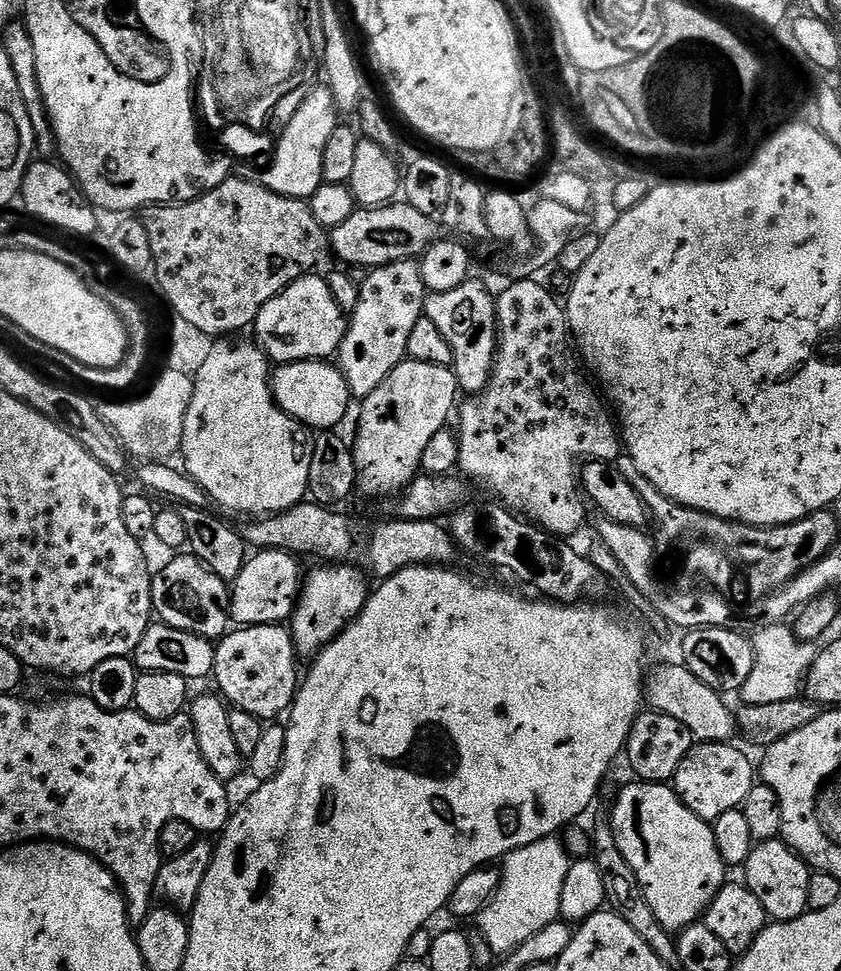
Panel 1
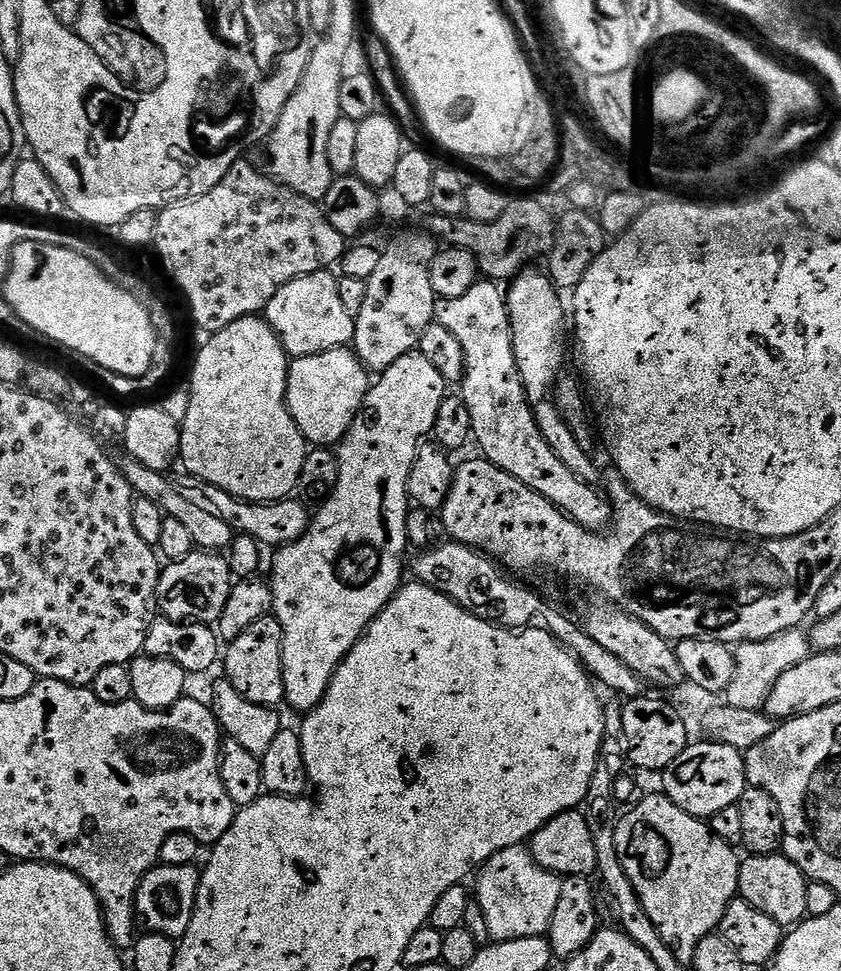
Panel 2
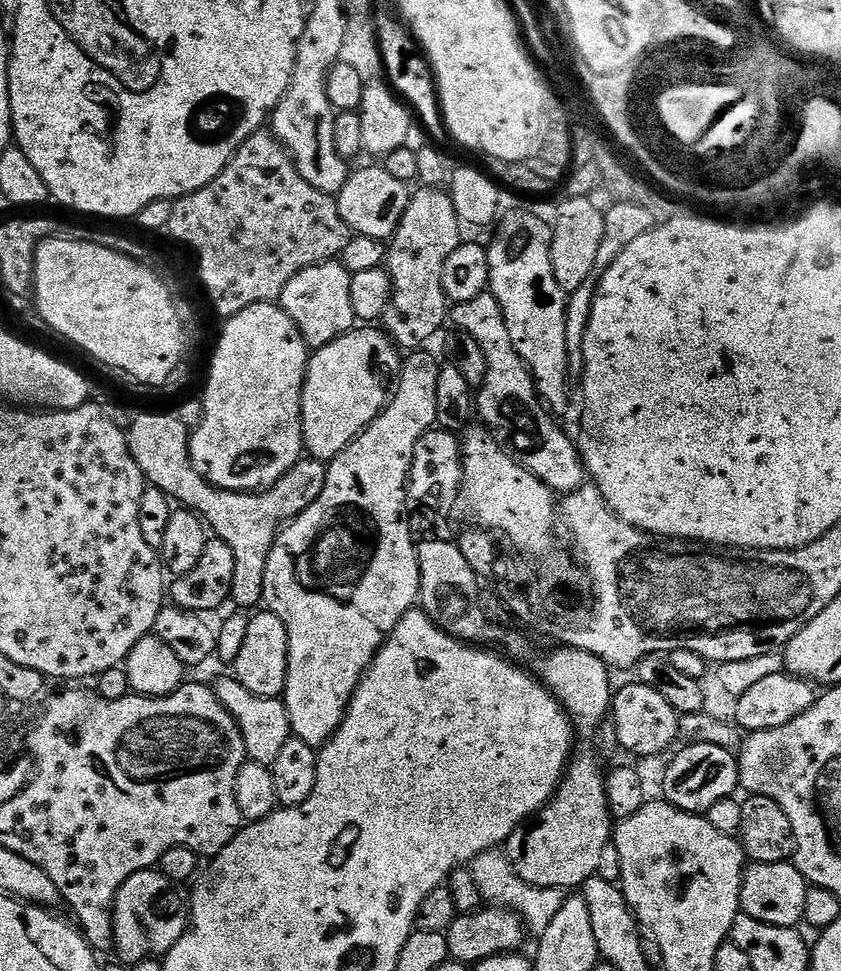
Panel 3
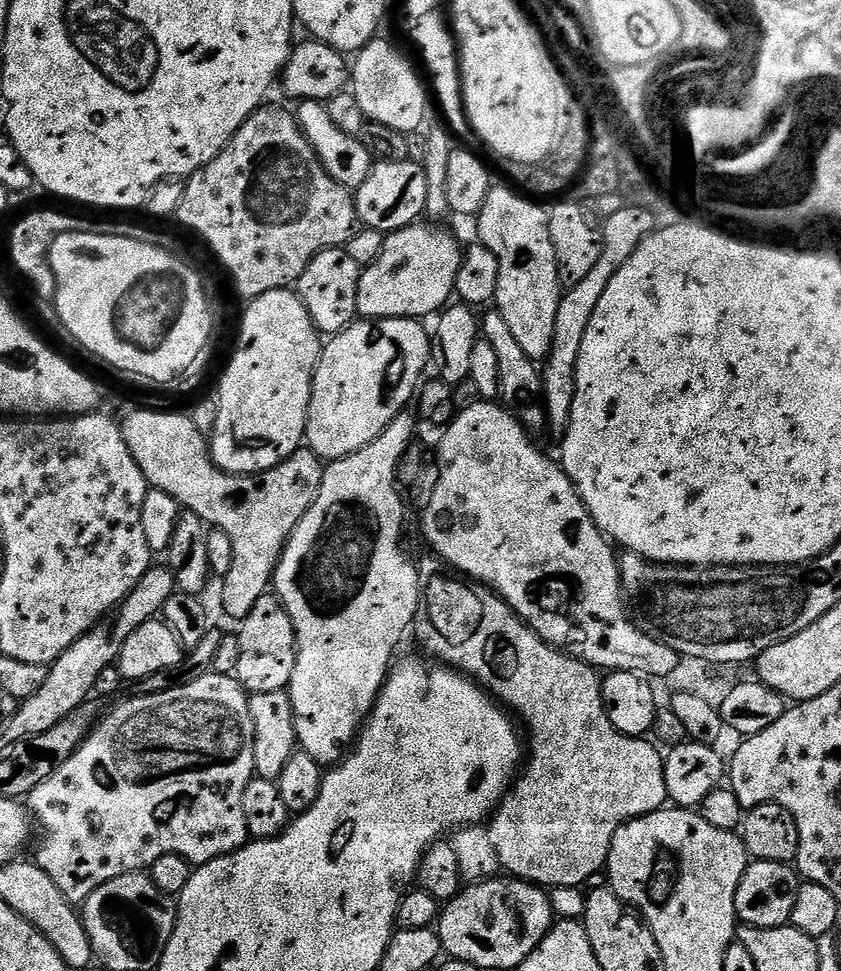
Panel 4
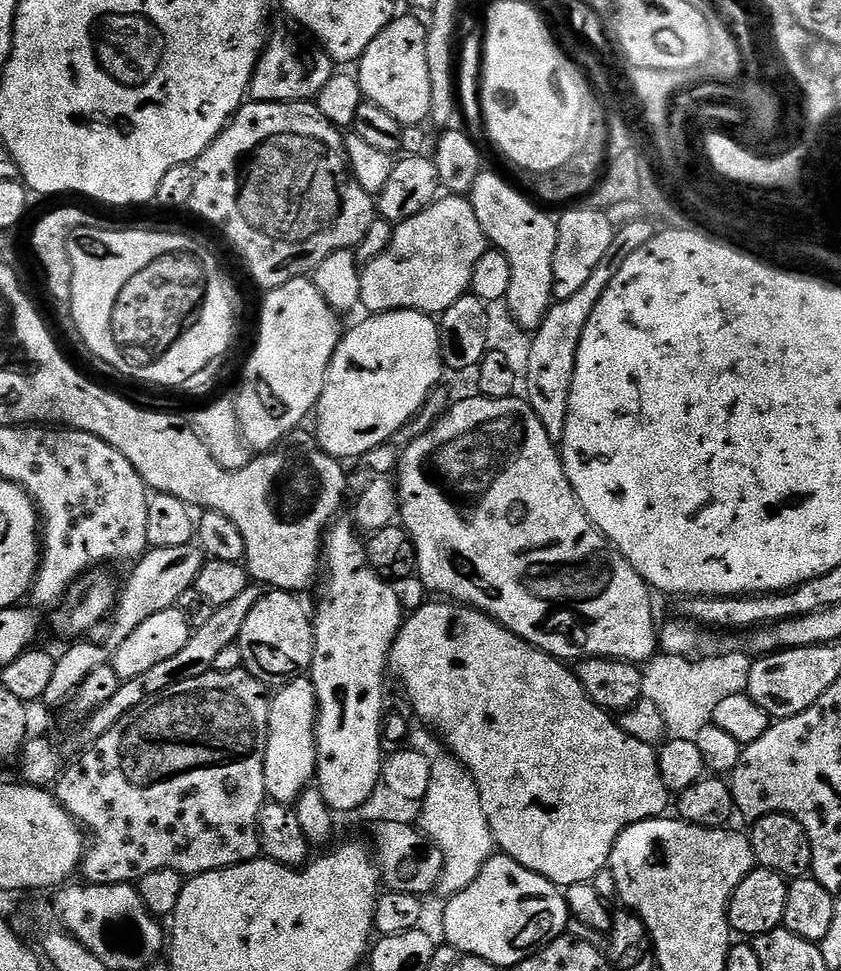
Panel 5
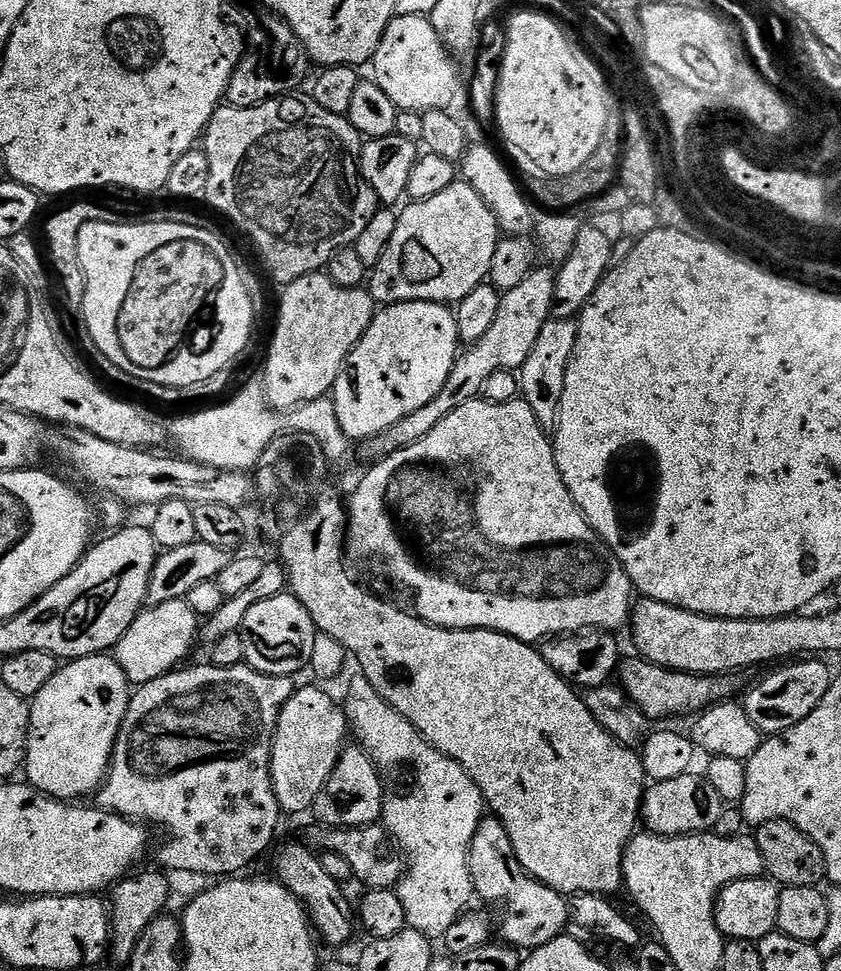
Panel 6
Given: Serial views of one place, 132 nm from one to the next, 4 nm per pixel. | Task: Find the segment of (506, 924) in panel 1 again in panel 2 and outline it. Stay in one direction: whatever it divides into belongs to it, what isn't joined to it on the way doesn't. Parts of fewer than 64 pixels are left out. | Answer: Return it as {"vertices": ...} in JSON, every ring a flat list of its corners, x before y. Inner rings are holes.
{"vertices":[[527,847,507,848,494,854,485,862,483,868,479,869,475,880,474,900,482,906,482,914,486,914,486,927,490,929,493,941,528,939,544,936,547,933,550,922,554,918,554,910,558,906,558,894,562,894,561,877,538,866]]}

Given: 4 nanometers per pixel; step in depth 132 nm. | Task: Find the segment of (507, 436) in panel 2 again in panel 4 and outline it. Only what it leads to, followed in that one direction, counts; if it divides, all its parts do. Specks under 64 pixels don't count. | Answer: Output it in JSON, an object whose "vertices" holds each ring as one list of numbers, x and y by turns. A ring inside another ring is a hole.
{"vertices":[[488,311,485,316,482,316,482,339,490,342,490,346,494,346,494,355,498,357,499,403,523,424,527,432,537,434,536,432,541,431,543,433,548,422,548,415,544,413,542,403,544,381,541,369,537,361,530,359,523,352,522,346,518,346,518,341,514,338,514,333,510,331,506,318,502,318,502,314,498,311]]}

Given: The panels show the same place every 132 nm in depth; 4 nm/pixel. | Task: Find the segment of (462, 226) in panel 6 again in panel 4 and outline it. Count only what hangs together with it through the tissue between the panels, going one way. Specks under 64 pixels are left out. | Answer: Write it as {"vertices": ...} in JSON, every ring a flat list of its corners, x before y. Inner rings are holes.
{"vertices":[[425,222,411,224,397,232,385,235,384,245,374,263,361,271,358,282,357,313,369,320,403,320,425,318,439,313,453,299,458,270,462,266,465,249,444,228,431,228]]}

